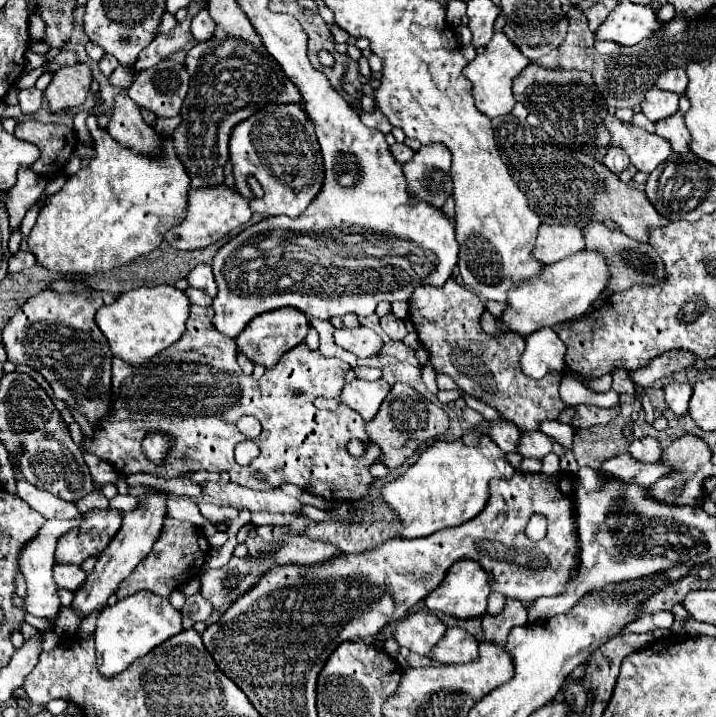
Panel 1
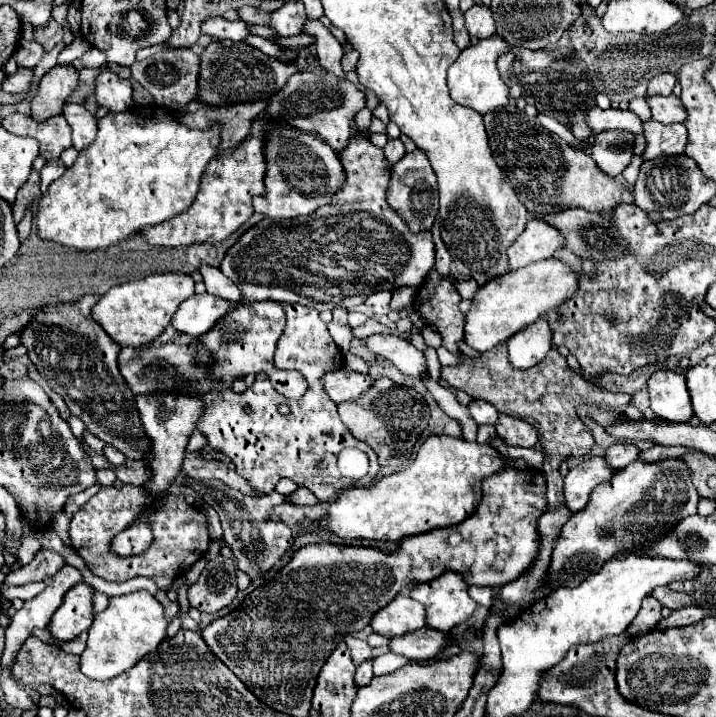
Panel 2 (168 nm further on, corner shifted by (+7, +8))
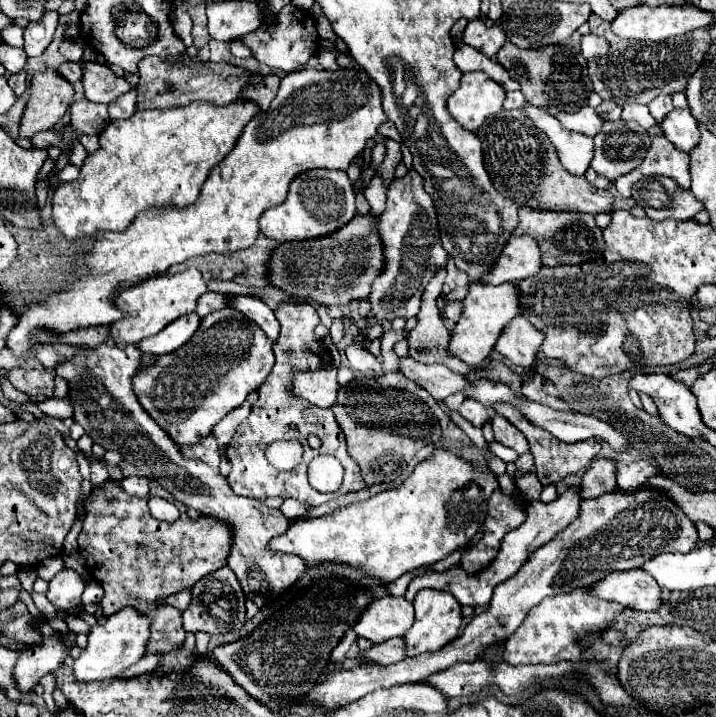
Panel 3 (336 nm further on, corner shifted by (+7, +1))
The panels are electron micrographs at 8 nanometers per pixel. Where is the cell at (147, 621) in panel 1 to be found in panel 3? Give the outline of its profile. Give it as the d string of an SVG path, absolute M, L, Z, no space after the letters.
M121 608L113 616L107 618L105 624L97 624L89 632L87 646L83 652L75 658L73 674L81 682L91 680L103 680L103 678L115 678L123 670L127 670L131 664L135 664L147 650L147 638L149 638L149 618L133 608Z

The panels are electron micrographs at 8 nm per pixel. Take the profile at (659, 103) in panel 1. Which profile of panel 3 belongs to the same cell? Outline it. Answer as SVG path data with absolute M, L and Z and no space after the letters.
M673 110L667 120L663 120L661 128L665 132L665 138L669 138L675 148L683 152L689 152L699 144L699 126L689 110Z

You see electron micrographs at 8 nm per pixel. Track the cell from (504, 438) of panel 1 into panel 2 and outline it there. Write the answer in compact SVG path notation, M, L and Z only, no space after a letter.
M473 401L469 405L469 411L479 425L495 425L499 421L499 411L487 401Z

